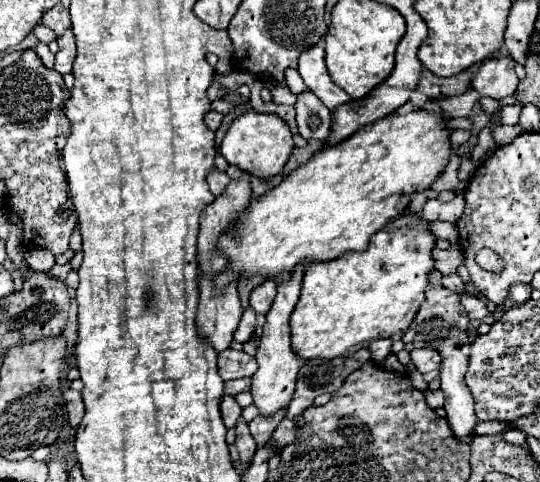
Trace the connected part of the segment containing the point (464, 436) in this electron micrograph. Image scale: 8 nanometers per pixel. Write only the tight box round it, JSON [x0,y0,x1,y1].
[438,330,478,442]

